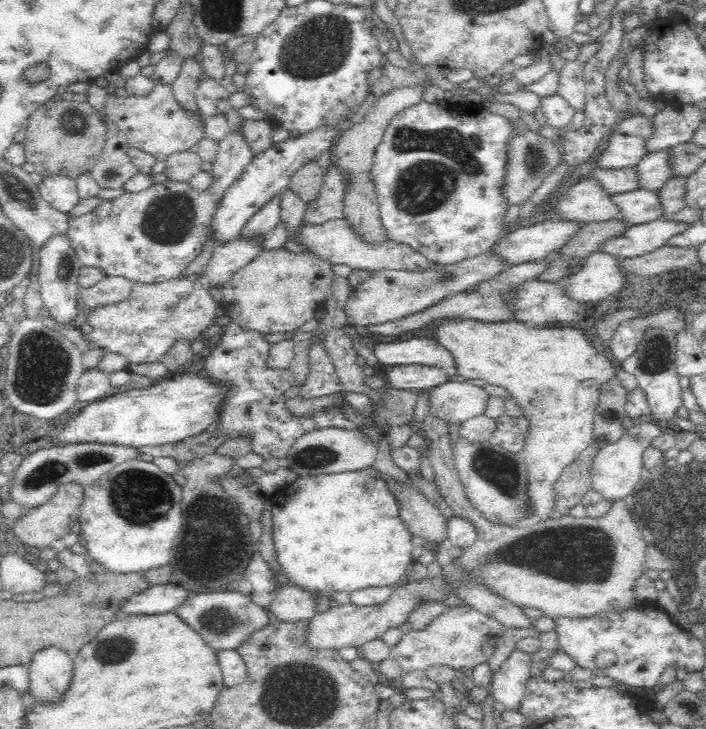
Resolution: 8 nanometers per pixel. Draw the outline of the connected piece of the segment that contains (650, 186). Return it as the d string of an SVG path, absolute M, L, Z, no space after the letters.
M665 150L644 154L632 167L635 172L635 185L638 190L655 191L670 177Z

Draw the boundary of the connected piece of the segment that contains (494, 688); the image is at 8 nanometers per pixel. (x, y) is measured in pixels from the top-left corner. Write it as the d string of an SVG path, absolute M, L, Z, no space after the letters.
M514 649L494 673L489 692L495 701L504 704L505 711L523 712L522 702L526 696L528 680L533 677L531 674L533 659L530 654Z

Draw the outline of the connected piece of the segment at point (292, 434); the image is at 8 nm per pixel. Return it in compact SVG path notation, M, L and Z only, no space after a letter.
M232 322L228 324L225 333L204 362L203 373L219 380L226 380L231 386L235 386L235 392L230 396L230 400L224 402L222 418L214 429L220 426L231 437L252 436L252 450L266 459L272 456L278 458L286 456L295 440L311 430L333 426L362 433L360 425L348 420L342 406L339 405L330 405L323 408L322 412L315 412L309 417L296 416L286 411L284 392L295 386L297 381L288 369L267 367L271 345L257 332L246 330Z

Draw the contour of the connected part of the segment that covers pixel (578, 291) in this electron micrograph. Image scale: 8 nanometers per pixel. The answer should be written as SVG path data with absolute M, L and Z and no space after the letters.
M592 252L582 260L580 268L559 283L568 301L596 303L620 293L622 273L618 271L618 260L614 257Z

